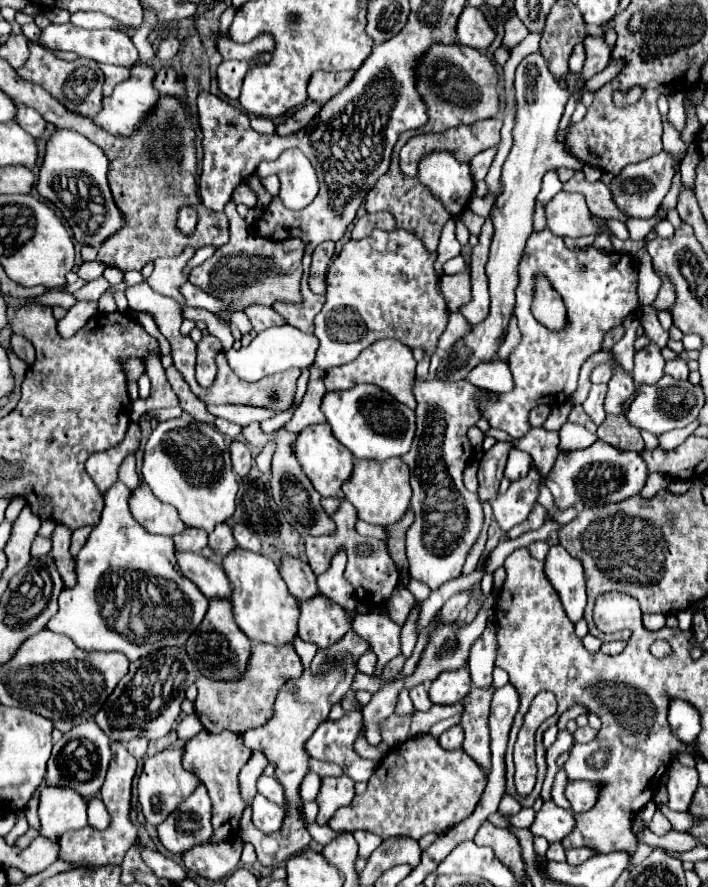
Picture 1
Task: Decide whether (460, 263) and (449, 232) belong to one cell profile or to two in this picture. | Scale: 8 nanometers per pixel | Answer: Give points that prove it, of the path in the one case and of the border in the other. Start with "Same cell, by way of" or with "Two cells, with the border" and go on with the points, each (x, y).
Two cells, with the border (445, 276), (444, 264), (451, 258), (460, 255)

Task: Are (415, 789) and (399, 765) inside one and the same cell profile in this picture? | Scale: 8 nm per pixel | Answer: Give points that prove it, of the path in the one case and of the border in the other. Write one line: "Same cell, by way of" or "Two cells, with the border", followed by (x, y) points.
Same cell, by way of (408, 777)

